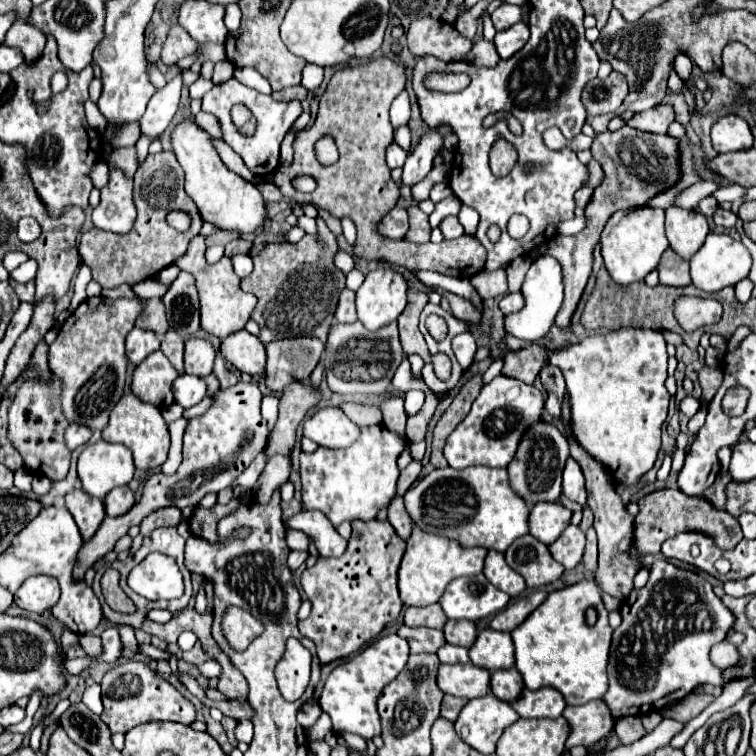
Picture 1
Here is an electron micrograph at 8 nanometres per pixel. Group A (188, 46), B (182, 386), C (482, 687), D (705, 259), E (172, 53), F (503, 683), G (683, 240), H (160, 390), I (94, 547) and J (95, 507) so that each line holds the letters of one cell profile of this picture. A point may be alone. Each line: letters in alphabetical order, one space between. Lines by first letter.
A E
B
C
D
F
G
H
I
J

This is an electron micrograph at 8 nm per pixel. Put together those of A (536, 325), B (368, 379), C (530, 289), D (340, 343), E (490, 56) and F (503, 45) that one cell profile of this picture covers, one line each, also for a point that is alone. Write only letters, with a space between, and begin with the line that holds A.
A C
B D
E
F

